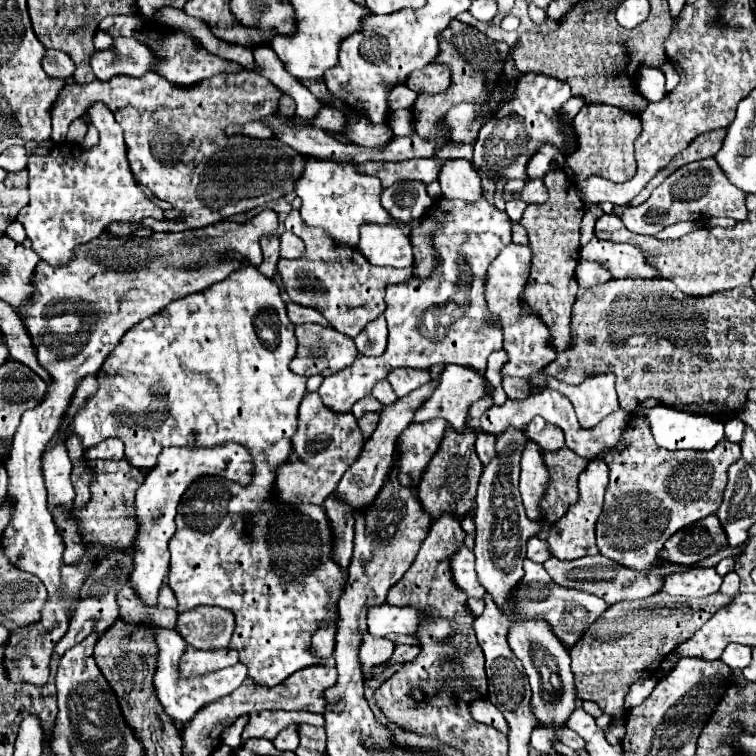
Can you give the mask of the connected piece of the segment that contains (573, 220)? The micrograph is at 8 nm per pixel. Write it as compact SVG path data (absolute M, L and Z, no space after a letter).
M546 174L544 184L548 188L548 200L544 204L528 204L520 220L528 232L534 254L532 272L524 290L524 302L528 302L532 310L540 312L540 318L544 316L552 330L552 342L560 352L570 344L570 310L578 292L574 270L580 252L580 222L584 216L584 202L566 174Z

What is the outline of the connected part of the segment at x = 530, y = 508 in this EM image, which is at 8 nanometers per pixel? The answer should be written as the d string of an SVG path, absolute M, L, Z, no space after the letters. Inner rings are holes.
M528 440L522 460L520 460L520 494L526 508L526 516L530 520L542 520L544 512L540 508L540 500L548 488L548 468L544 464L540 446Z

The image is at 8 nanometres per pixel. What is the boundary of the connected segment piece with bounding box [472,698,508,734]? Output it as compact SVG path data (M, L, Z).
M480 700L472 704L472 716L478 718L478 722L490 724L496 730L500 730L502 734L508 734L508 722L504 720L504 714L490 702L490 700Z

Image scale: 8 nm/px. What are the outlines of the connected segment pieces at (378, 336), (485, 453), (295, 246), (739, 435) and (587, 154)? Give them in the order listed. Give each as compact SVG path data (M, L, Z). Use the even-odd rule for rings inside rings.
M378 316L376 320L368 322L364 330L354 338L356 348L364 356L380 356L386 350L386 320L384 316Z
M476 424L476 432L478 432L478 438L476 438L476 454L478 454L480 462L486 466L496 456L496 436L482 432L478 424Z
M284 232L280 236L280 258L300 258L304 256L306 246L304 240L292 232Z
M740 419L726 422L726 440L740 444L744 437L745 424Z
M584 104L574 118L578 130L580 148L572 158L566 158L564 170L572 174L572 180L588 178L592 174L602 176L610 182L626 182L636 174L634 140L640 134L640 118L608 104Z

